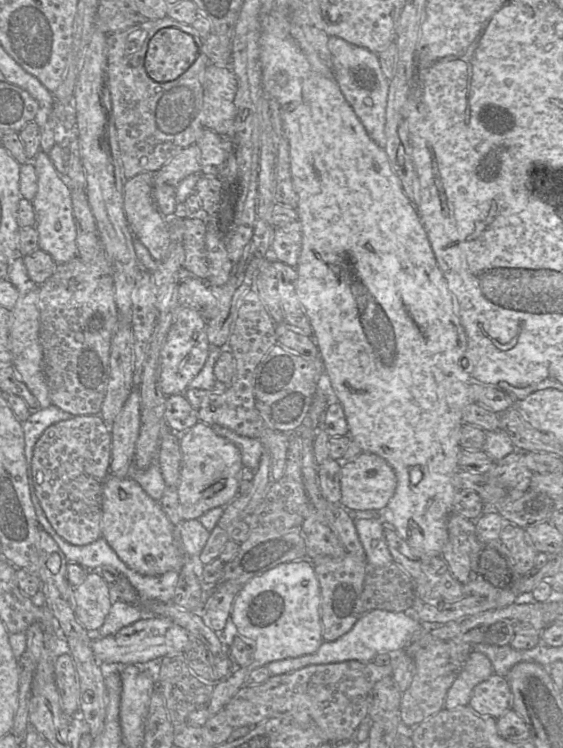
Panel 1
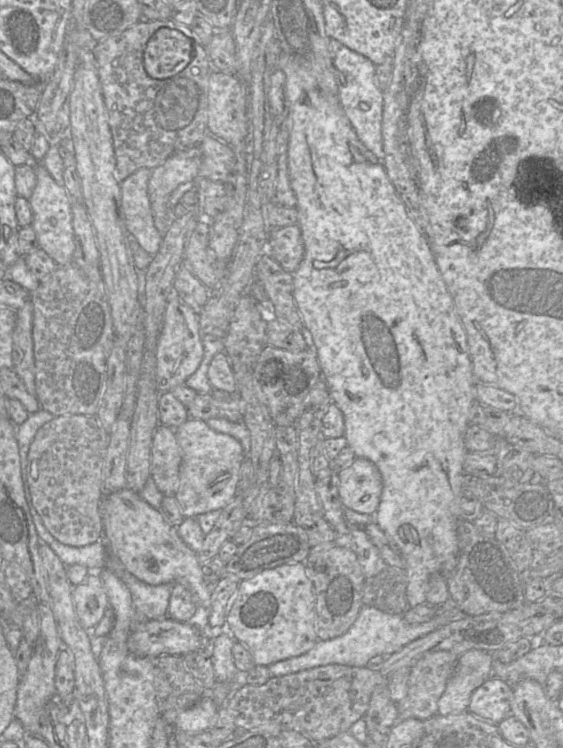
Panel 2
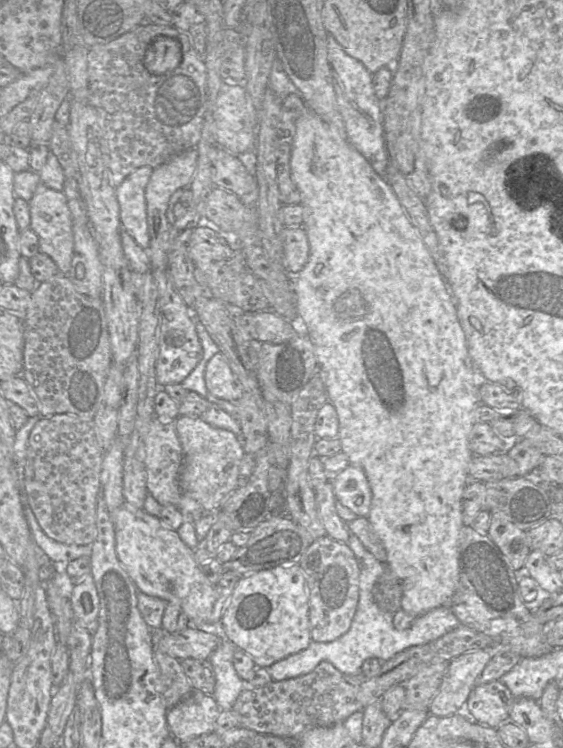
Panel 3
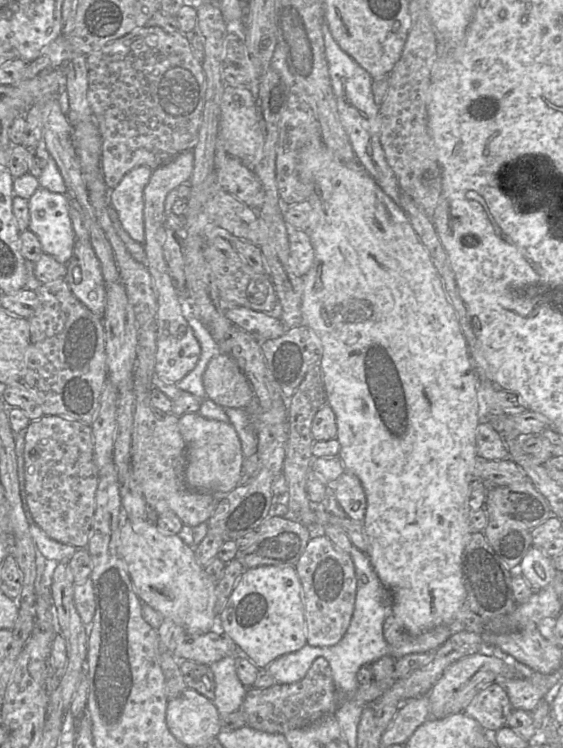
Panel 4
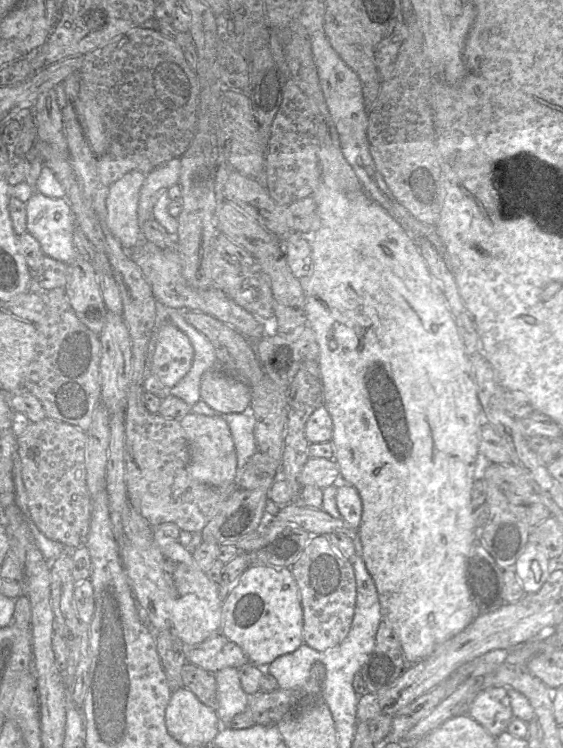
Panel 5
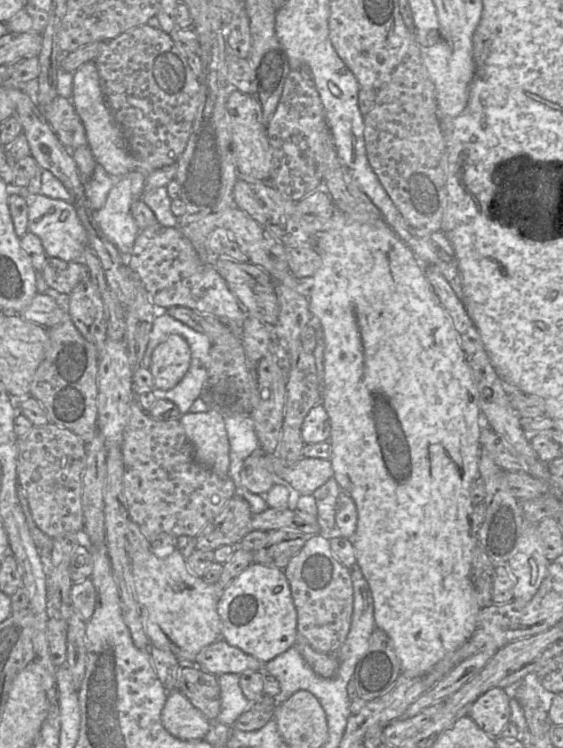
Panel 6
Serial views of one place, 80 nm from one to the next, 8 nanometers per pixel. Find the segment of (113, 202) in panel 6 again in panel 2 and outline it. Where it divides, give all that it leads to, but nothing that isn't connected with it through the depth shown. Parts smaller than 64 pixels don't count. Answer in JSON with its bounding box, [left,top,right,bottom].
[120,168,163,256]

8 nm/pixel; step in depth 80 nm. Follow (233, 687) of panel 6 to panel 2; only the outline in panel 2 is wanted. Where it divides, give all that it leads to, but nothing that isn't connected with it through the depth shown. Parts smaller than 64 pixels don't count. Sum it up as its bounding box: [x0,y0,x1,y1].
[212,633,243,690]

